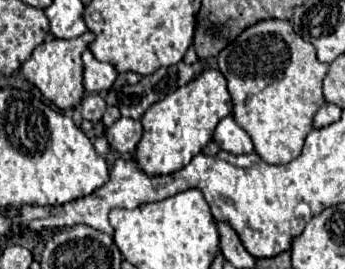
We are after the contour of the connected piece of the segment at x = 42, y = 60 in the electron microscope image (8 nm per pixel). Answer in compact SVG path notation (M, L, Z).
M85 32L77 38L71 38L71 40L51 40L51 42L43 42L39 44L31 58L21 64L21 74L31 82L35 84L43 96L55 104L59 110L71 110L71 108L77 108L81 104L81 98L85 94L85 88L83 88L83 62L81 62L81 52L89 46L89 42L93 42L93 32Z

